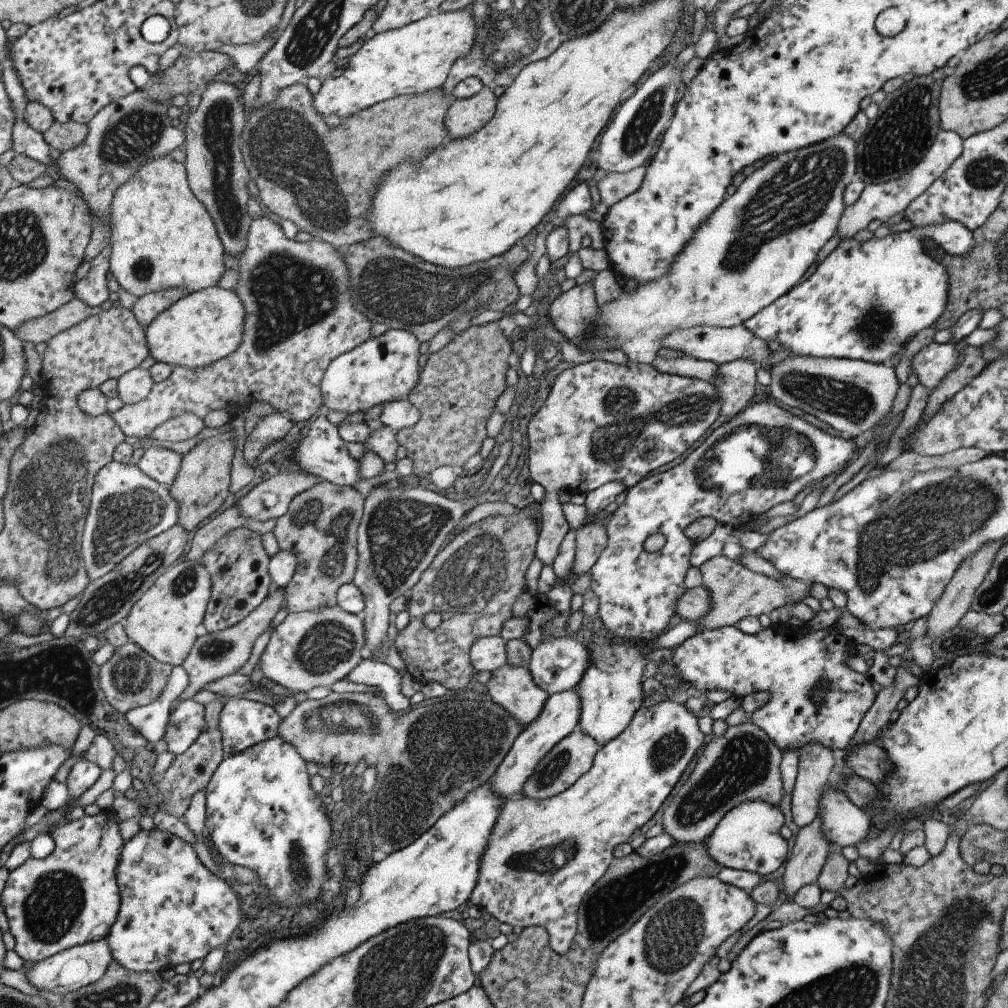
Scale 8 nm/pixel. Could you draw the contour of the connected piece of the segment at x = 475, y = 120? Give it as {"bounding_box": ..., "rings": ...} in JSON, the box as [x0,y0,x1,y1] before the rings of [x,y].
{"bounding_box":[443,87,496,138],"rings":[[[482,87],[470,98],[454,99],[445,114],[443,126],[448,138],[465,138],[492,118],[496,106],[493,92]]]}

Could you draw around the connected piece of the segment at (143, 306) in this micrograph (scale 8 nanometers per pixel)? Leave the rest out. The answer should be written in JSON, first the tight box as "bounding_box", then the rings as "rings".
{"bounding_box":[130,290,187,330],"rings":[[[157,290],[157,292],[151,292],[137,298],[130,308],[130,312],[137,324],[145,330],[155,320],[157,314],[161,314],[163,310],[167,310],[171,304],[175,304],[177,300],[186,295],[187,290]]]}

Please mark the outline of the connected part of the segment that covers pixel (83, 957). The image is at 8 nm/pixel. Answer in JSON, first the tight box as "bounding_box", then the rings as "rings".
{"bounding_box":[24,939,112,997],"rings":[[[100,939],[60,951],[43,961],[38,961],[24,973],[24,976],[30,987],[37,989],[37,992],[45,990],[45,992],[51,992],[51,994],[61,997],[63,994],[71,994],[71,992],[99,980],[103,972],[107,970],[109,962],[112,962],[112,958],[109,948],[107,948],[107,941]]]}

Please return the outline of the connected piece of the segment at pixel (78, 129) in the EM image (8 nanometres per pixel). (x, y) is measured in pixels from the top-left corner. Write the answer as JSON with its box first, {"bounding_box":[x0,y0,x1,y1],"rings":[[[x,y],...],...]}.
{"bounding_box":[42,121,87,153],"rings":[[[54,121],[51,126],[42,133],[42,138],[48,146],[63,153],[81,144],[86,135],[87,125],[85,123],[59,123]]]}

